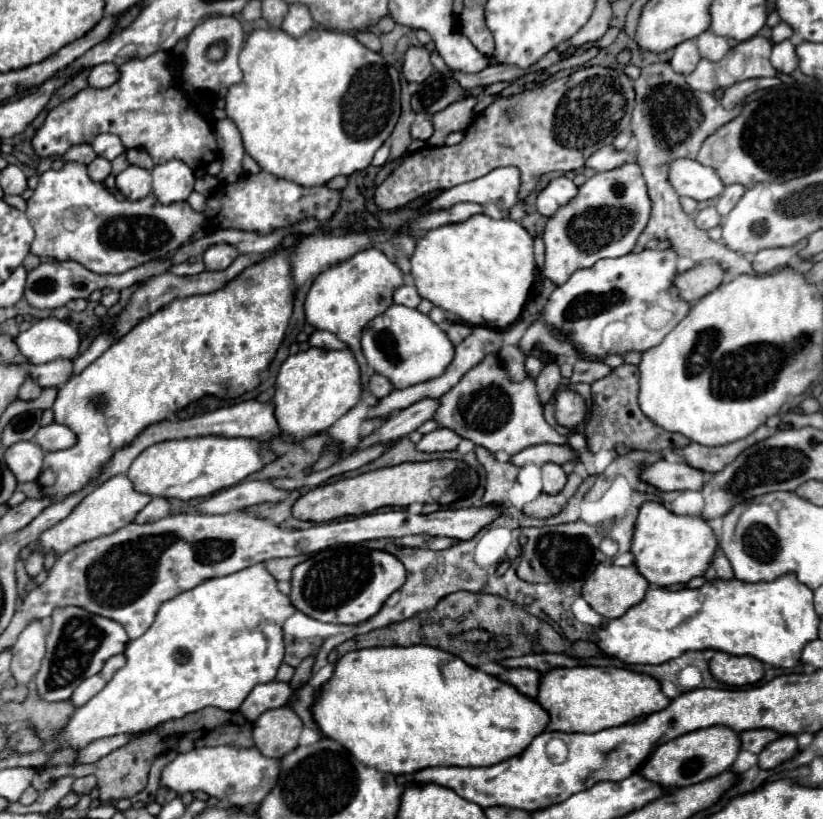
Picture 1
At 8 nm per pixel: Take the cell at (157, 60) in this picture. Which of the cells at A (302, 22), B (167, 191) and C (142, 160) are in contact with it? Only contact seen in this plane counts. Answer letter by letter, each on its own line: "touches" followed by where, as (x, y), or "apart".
A: apart
B: touches (178, 160)
C: touches (145, 151)

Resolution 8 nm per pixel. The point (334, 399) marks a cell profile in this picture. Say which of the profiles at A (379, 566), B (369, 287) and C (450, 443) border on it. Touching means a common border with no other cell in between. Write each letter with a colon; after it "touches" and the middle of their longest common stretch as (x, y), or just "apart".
A: apart
B: touches (358, 365)
C: apart

